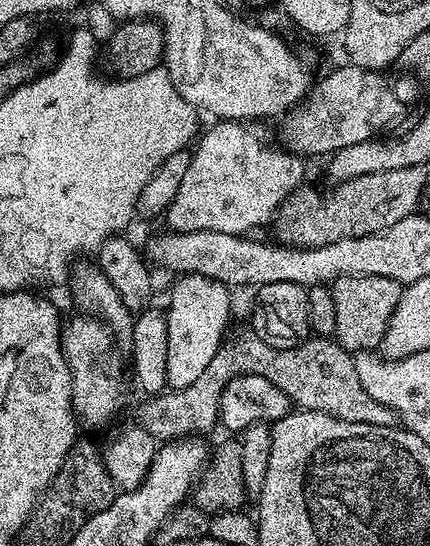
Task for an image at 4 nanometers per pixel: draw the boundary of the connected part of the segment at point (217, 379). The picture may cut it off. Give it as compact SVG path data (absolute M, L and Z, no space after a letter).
M248 325L241 326L237 331L226 333L225 341L221 343L219 352L211 359L211 364L207 364L202 374L191 384L182 390L172 392L162 392L156 396L149 396L144 399L145 403L137 410L136 425L140 429L148 432L155 440L184 440L194 436L205 436L209 429L218 425L221 413L219 404L223 396L223 390L235 376L257 375L266 377L286 396L290 403L300 409L309 411L321 411L325 415L335 416L339 420L347 420L348 423L367 423L376 426L389 427L398 423L398 416L393 409L379 404L377 400L372 400L371 396L363 389L363 384L359 381L359 374L355 371L354 357L350 351L342 348L334 339L330 337L311 336L295 348L275 349L267 344L265 340L260 340L258 334Z

